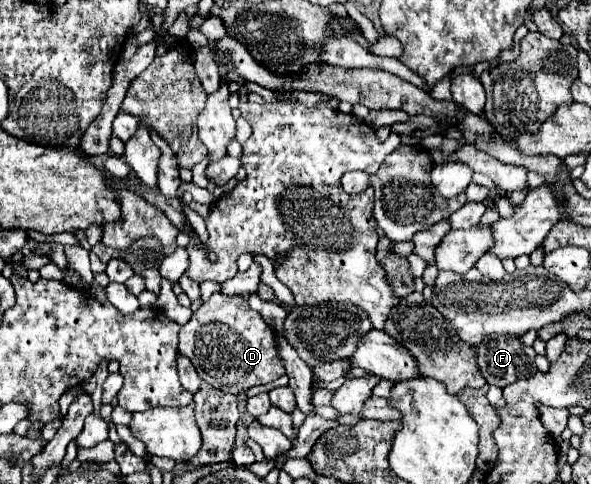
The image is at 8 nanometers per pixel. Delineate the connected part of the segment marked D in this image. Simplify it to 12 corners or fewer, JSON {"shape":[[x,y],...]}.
{"shape":[[216,292],[179,330],[179,352],[235,396],[285,374],[275,332]]}

